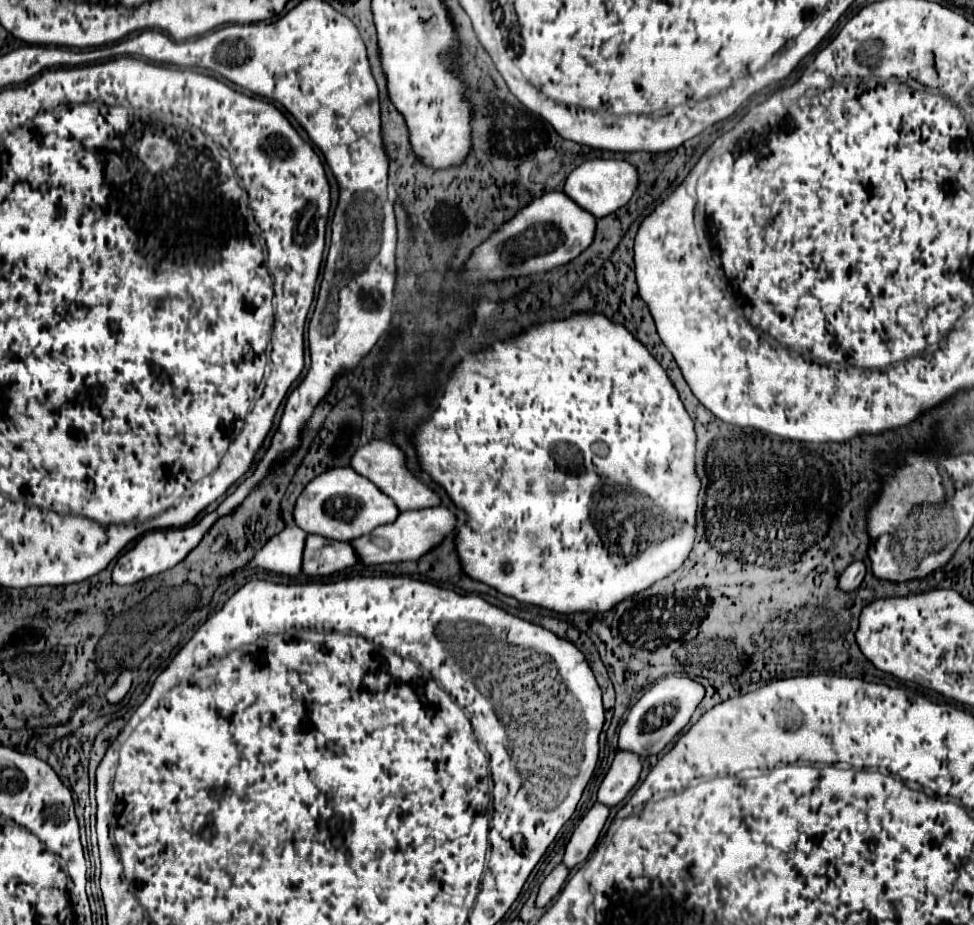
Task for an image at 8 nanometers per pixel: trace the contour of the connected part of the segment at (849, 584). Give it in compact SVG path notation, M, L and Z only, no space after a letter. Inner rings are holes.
M862 560L852 562L852 564L846 568L846 572L842 574L842 578L840 578L840 588L842 588L842 590L846 590L846 592L856 590L856 588L860 586L860 582L864 580L866 572L868 572L866 562L862 562Z

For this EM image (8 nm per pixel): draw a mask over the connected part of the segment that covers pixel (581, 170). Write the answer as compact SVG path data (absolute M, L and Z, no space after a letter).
M598 158L598 160L588 160L582 166L578 166L566 178L564 192L568 194L568 198L578 202L580 208L590 210L592 216L596 216L596 218L602 218L602 216L608 216L608 214L616 212L618 208L622 208L632 198L636 184L638 184L638 172L634 166L630 166L624 160Z

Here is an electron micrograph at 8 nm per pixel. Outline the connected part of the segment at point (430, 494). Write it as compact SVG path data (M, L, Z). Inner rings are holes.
M368 440L360 446L356 446L352 456L350 456L350 466L358 474L362 474L370 482L374 482L380 488L380 492L386 492L386 496L392 496L392 500L394 500L394 504L400 512L404 512L404 510L422 510L422 508L430 508L430 506L440 504L440 496L434 492L432 484L422 482L418 474L404 468L402 452L388 440Z

